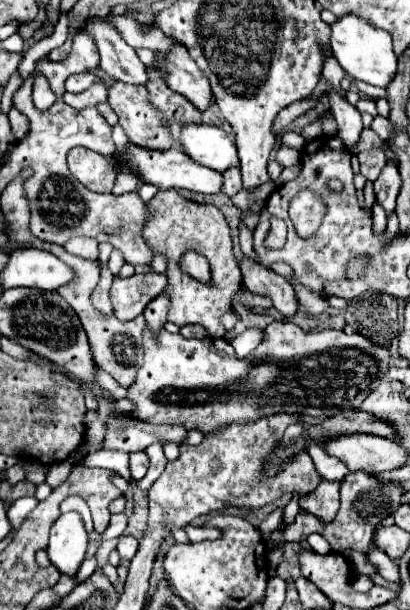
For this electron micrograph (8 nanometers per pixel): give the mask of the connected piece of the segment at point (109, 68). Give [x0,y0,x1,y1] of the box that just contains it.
[78,18,146,84]

